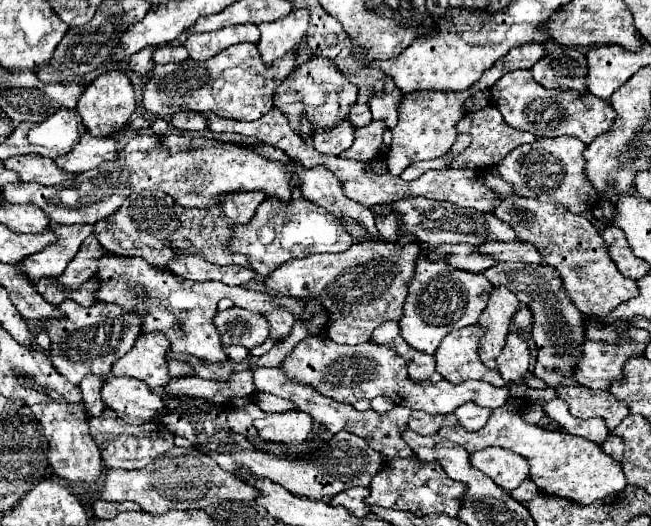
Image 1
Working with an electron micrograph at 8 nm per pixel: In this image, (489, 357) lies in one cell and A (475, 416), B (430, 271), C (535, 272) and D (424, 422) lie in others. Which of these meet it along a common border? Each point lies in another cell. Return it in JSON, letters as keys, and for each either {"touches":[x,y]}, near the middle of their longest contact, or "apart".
{"A":"apart","B":{"touches":[486,304]},"C":{"touches":[510,291]},"D":"apart"}

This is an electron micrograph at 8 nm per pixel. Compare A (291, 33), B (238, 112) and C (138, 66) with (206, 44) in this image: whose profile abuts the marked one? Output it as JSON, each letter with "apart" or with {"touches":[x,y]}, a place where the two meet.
{"A":{"touches":[259,33]},"B":{"touches":[221,51]},"C":"apart"}

